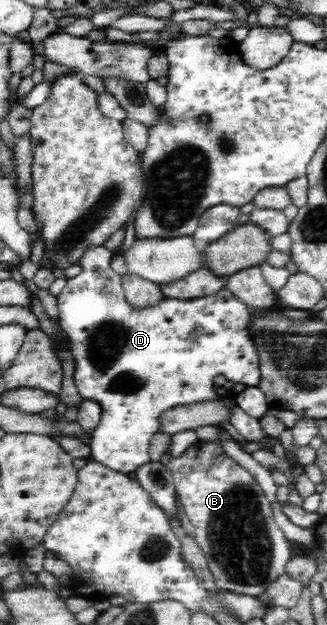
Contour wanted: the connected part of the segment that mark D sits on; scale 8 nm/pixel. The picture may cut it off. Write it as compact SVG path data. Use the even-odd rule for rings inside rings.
M93 245L84 248L78 264L82 272L67 280L61 293L57 295L60 313L60 326L68 334L72 343L76 362L74 380L80 396L94 399L102 408L101 419L95 427L90 448L95 461L102 463L112 471L124 474L136 471L151 463L150 440L158 433L157 417L167 409L190 403L210 403L223 401L229 411L229 422L248 442L260 441L266 444L266 451L273 451L278 437L264 434L258 418L250 417L235 400L214 391L214 378L224 375L234 384L242 383L247 387L259 387L261 381L258 345L253 334L253 320L263 317L264 310L249 308L229 289L220 289L214 295L200 299L170 299L164 297L158 305L134 310L129 306L123 292L121 275L110 266L113 251L106 246Z

